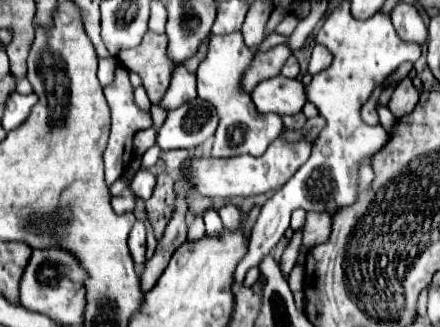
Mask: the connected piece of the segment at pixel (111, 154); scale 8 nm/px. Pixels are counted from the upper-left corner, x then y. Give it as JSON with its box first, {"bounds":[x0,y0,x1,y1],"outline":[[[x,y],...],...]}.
{"bounds":[104,65,152,187],"outline":[[[119,65],[115,71],[112,86],[104,88],[105,98],[108,99],[110,111],[112,111],[112,129],[110,129],[110,139],[104,151],[104,165],[106,165],[106,185],[110,187],[130,165],[130,155],[132,155],[132,139],[138,131],[152,127],[152,119],[150,119],[150,111],[144,111],[136,105],[134,101],[134,87],[130,85],[128,79],[128,70]]]}

